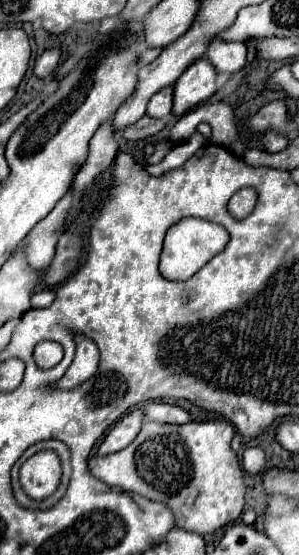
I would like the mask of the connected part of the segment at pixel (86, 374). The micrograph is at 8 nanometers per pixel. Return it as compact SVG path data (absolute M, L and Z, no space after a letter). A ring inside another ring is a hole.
M75 334L77 352L75 352L75 368L69 368L61 380L57 380L53 386L61 390L71 390L83 382L87 382L95 372L99 364L99 350L93 340L89 340L83 334Z

